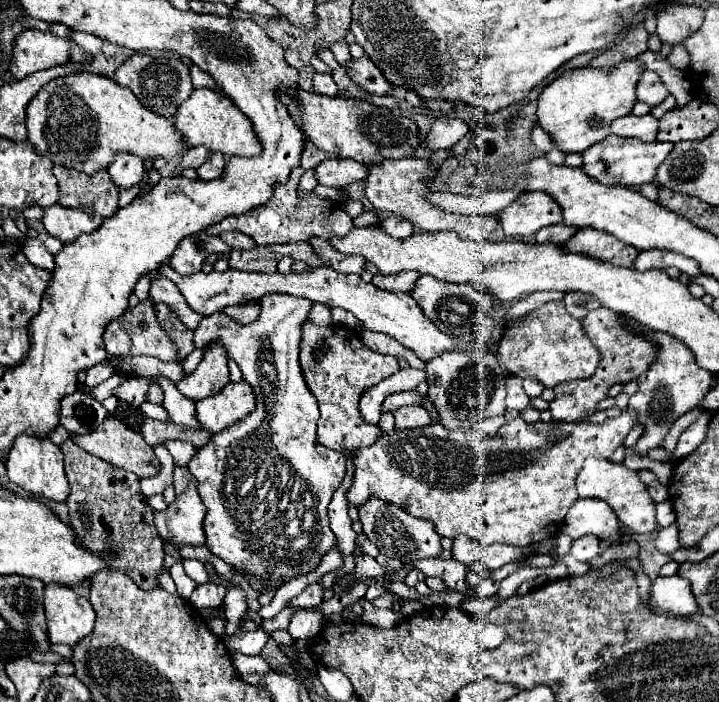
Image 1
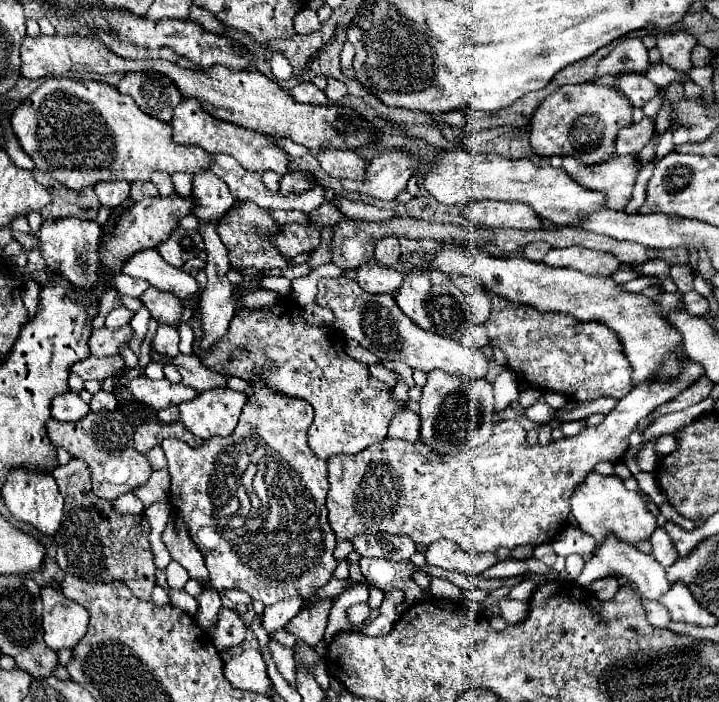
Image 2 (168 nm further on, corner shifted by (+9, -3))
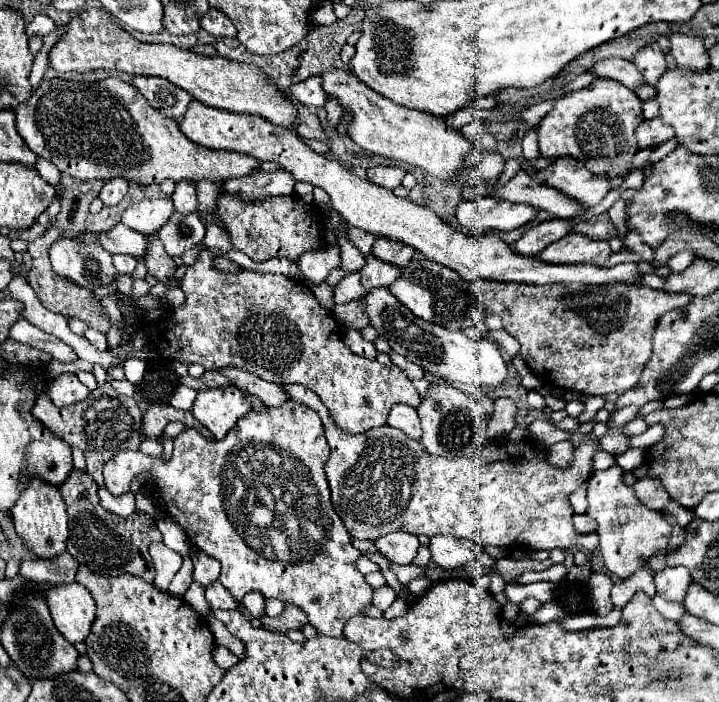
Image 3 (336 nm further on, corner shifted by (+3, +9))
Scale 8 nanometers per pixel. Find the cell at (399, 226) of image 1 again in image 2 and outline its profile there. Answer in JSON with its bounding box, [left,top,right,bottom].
[374,236,400,266]

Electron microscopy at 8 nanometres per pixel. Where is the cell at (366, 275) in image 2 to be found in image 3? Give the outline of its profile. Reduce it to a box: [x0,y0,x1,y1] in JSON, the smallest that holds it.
[360,256,398,290]

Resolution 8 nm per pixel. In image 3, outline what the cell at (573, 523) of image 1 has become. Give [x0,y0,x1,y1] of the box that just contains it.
[654,568,692,602]

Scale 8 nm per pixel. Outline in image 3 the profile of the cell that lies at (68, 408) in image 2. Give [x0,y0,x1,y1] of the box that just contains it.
[48,374,90,406]

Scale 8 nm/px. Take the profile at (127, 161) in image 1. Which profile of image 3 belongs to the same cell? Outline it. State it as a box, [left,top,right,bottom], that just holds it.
[98,180,128,206]

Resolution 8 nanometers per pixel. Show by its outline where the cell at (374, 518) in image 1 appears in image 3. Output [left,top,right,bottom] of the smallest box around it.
[376,532,420,564]

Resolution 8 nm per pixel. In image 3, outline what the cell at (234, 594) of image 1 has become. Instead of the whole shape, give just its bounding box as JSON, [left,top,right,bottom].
[212,645,238,670]

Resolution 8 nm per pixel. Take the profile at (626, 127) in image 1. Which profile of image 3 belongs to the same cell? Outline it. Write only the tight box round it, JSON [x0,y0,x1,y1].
[636,118,674,148]

